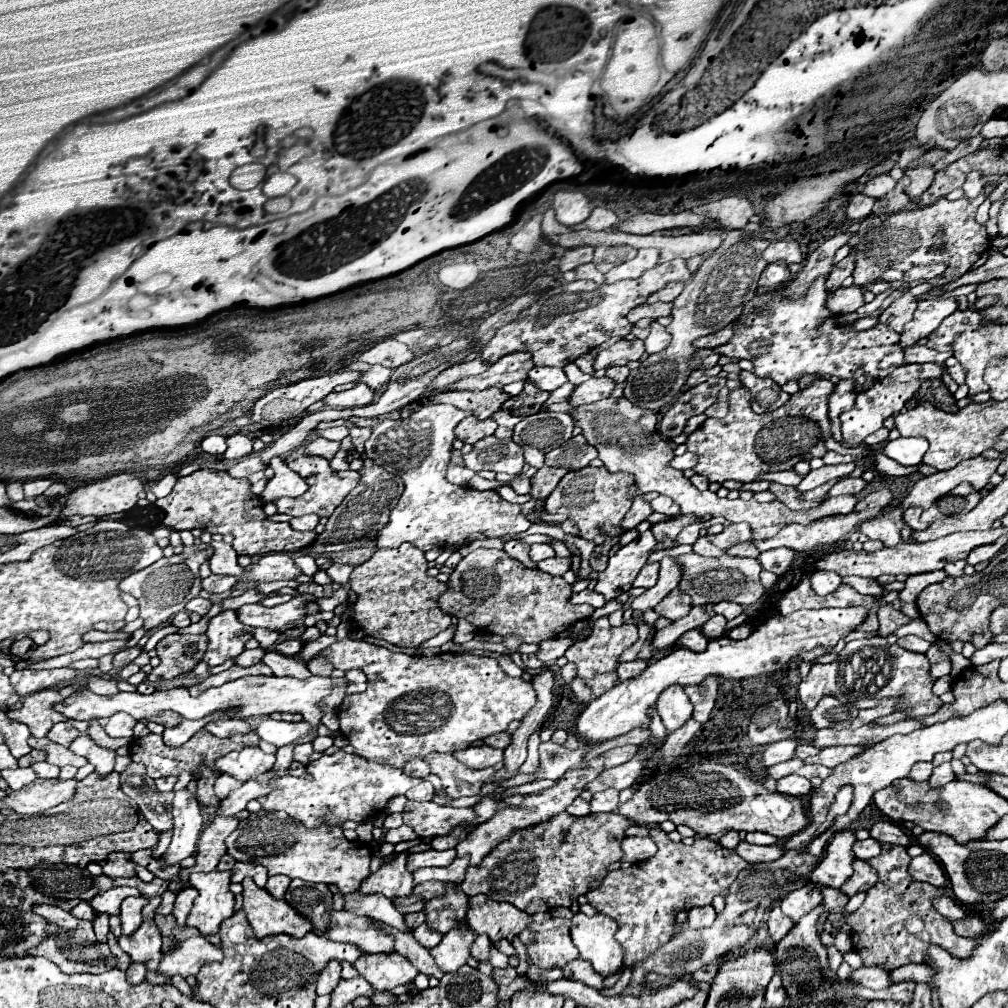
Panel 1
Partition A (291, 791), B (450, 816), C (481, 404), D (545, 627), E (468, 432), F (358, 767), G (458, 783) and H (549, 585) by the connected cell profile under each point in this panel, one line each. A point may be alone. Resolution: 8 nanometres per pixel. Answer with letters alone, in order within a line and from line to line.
A F
B
C
D H
E
G

